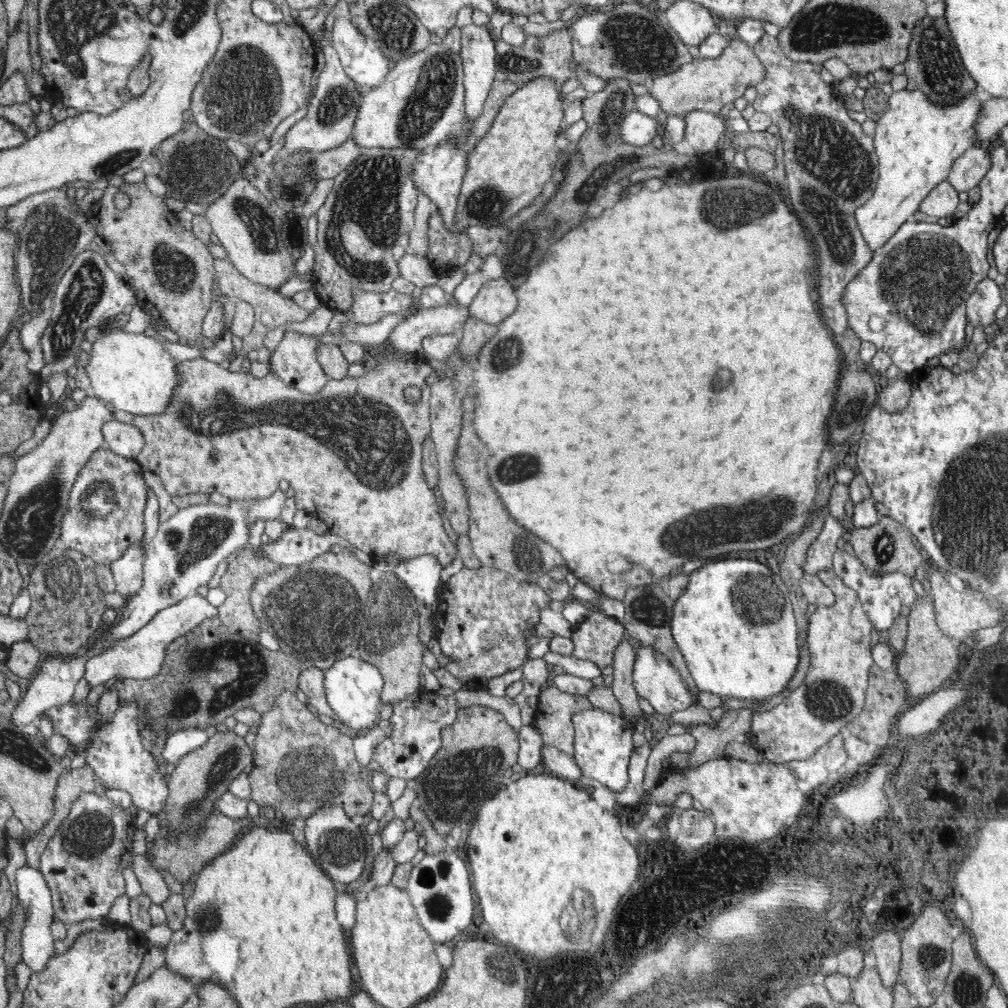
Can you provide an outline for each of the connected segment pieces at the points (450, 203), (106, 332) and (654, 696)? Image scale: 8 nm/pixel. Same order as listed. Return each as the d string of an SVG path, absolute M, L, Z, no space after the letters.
M461 123L459 127L452 131L450 143L448 139L441 141L435 147L424 150L416 155L411 166L411 177L415 187L421 194L425 194L433 206L437 208L437 212L441 216L441 222L448 233L456 232L454 225L454 214L456 214L456 206L460 196L461 182L463 181L464 172L468 170L468 156L466 153L466 136L461 131Z
M104 327L97 331L96 334L98 334L98 336L94 336L92 352L88 352L88 354L90 354L90 356L88 356L88 364L84 364L84 370L91 382L91 393L108 403L112 409L130 412L136 415L159 415L160 413L165 413L166 408L170 408L170 406L175 403L172 401L172 396L174 396L174 390L176 390L182 382L181 378L179 378L180 375L178 375L178 363L161 346L160 342L158 342L158 337L154 336L152 333L131 334L130 332L124 332L124 330L111 330L111 327Z
M635 645L636 654L633 668L633 685L640 698L646 698L655 709L656 714L667 716L676 710L686 710L696 704L696 697L686 687L680 671L676 669L670 659L662 653L653 652L650 645Z

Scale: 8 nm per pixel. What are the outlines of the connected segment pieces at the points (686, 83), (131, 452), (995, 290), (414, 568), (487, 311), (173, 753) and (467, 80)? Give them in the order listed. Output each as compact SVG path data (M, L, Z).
M736 37L716 58L696 58L674 72L648 80L648 91L658 101L662 116L687 113L694 109L718 114L725 104L730 104L743 96L748 87L755 88L764 77L765 68L757 59L753 47Z
M112 419L103 424L101 431L105 447L123 458L135 460L140 449L144 448L144 435L132 424Z
M986 277L981 280L965 304L970 326L992 325L997 319L996 310L1002 302L1002 288L992 278Z
M426 553L400 562L392 573L401 584L408 586L412 594L420 600L420 605L435 613L440 599L440 590L439 593L437 590L443 586L439 579L441 569L440 561L434 555Z
M506 277L485 282L469 304L469 318L499 326L516 310L515 290Z
M198 722L194 728L180 728L178 732L170 734L166 738L166 752L164 752L163 761L165 764L176 764L183 756L192 752L195 748L202 746L208 740L208 734L204 727L200 730Z
M471 23L464 26L461 30L459 55L460 60L463 60L464 114L465 118L474 123L476 118L482 114L484 102L486 102L488 92L490 92L494 80L494 74L498 70L498 64L496 64L498 58L496 58L496 49L494 49L495 42L490 35L488 25Z

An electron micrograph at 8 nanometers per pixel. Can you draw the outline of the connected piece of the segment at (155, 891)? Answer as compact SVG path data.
M132 854L131 861L136 877L141 884L141 892L144 893L151 902L161 905L171 893L166 885L166 881L160 872L150 865L145 854Z

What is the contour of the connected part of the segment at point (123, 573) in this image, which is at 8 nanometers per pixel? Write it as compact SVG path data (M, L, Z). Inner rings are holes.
M136 542L136 544L130 544L126 552L109 564L115 580L115 591L124 598L130 600L142 586L146 556L147 551L144 551L142 542Z

